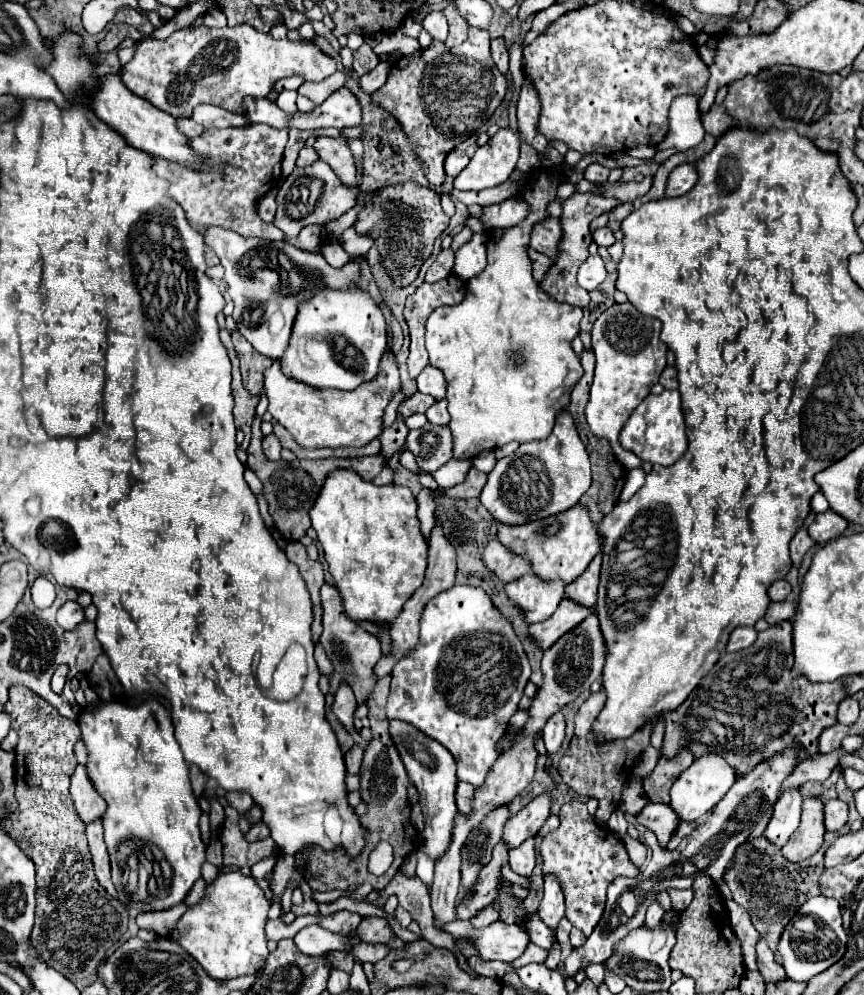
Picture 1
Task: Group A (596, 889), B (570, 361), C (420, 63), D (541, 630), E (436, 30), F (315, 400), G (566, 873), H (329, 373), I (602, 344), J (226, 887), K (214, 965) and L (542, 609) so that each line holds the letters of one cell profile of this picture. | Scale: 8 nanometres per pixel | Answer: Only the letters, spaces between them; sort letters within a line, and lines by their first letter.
A G
B
C
D
E
F
H
I
J K
L

